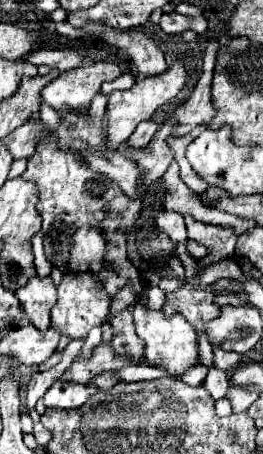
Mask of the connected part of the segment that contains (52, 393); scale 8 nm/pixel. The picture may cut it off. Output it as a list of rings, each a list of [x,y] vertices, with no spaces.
[[[57,381],[49,387],[43,401],[47,407],[53,407],[53,409],[79,409],[97,391],[99,391],[99,387],[91,387],[87,383]]]

